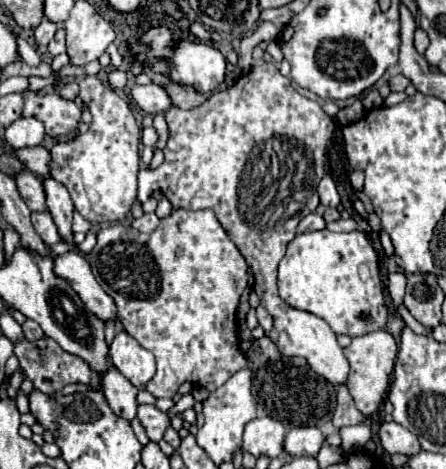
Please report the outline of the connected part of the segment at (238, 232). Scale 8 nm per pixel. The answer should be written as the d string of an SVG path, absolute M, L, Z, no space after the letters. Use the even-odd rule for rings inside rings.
M262 62L256 64L248 74L240 76L234 86L212 94L198 108L180 110L172 106L166 112L166 122L170 126L170 140L164 148L164 162L154 170L138 174L138 200L146 202L154 192L162 192L174 208L210 208L252 268L254 292L258 294L268 314L274 318L278 350L284 356L306 358L310 368L332 384L346 382L348 360L336 342L336 334L322 318L288 306L278 296L276 288L278 262L284 258L288 242L296 236L300 218L312 214L318 208L316 186L324 176L326 144L334 134L334 120L322 110L318 102L300 96L292 88L290 78L282 76L276 64Z

